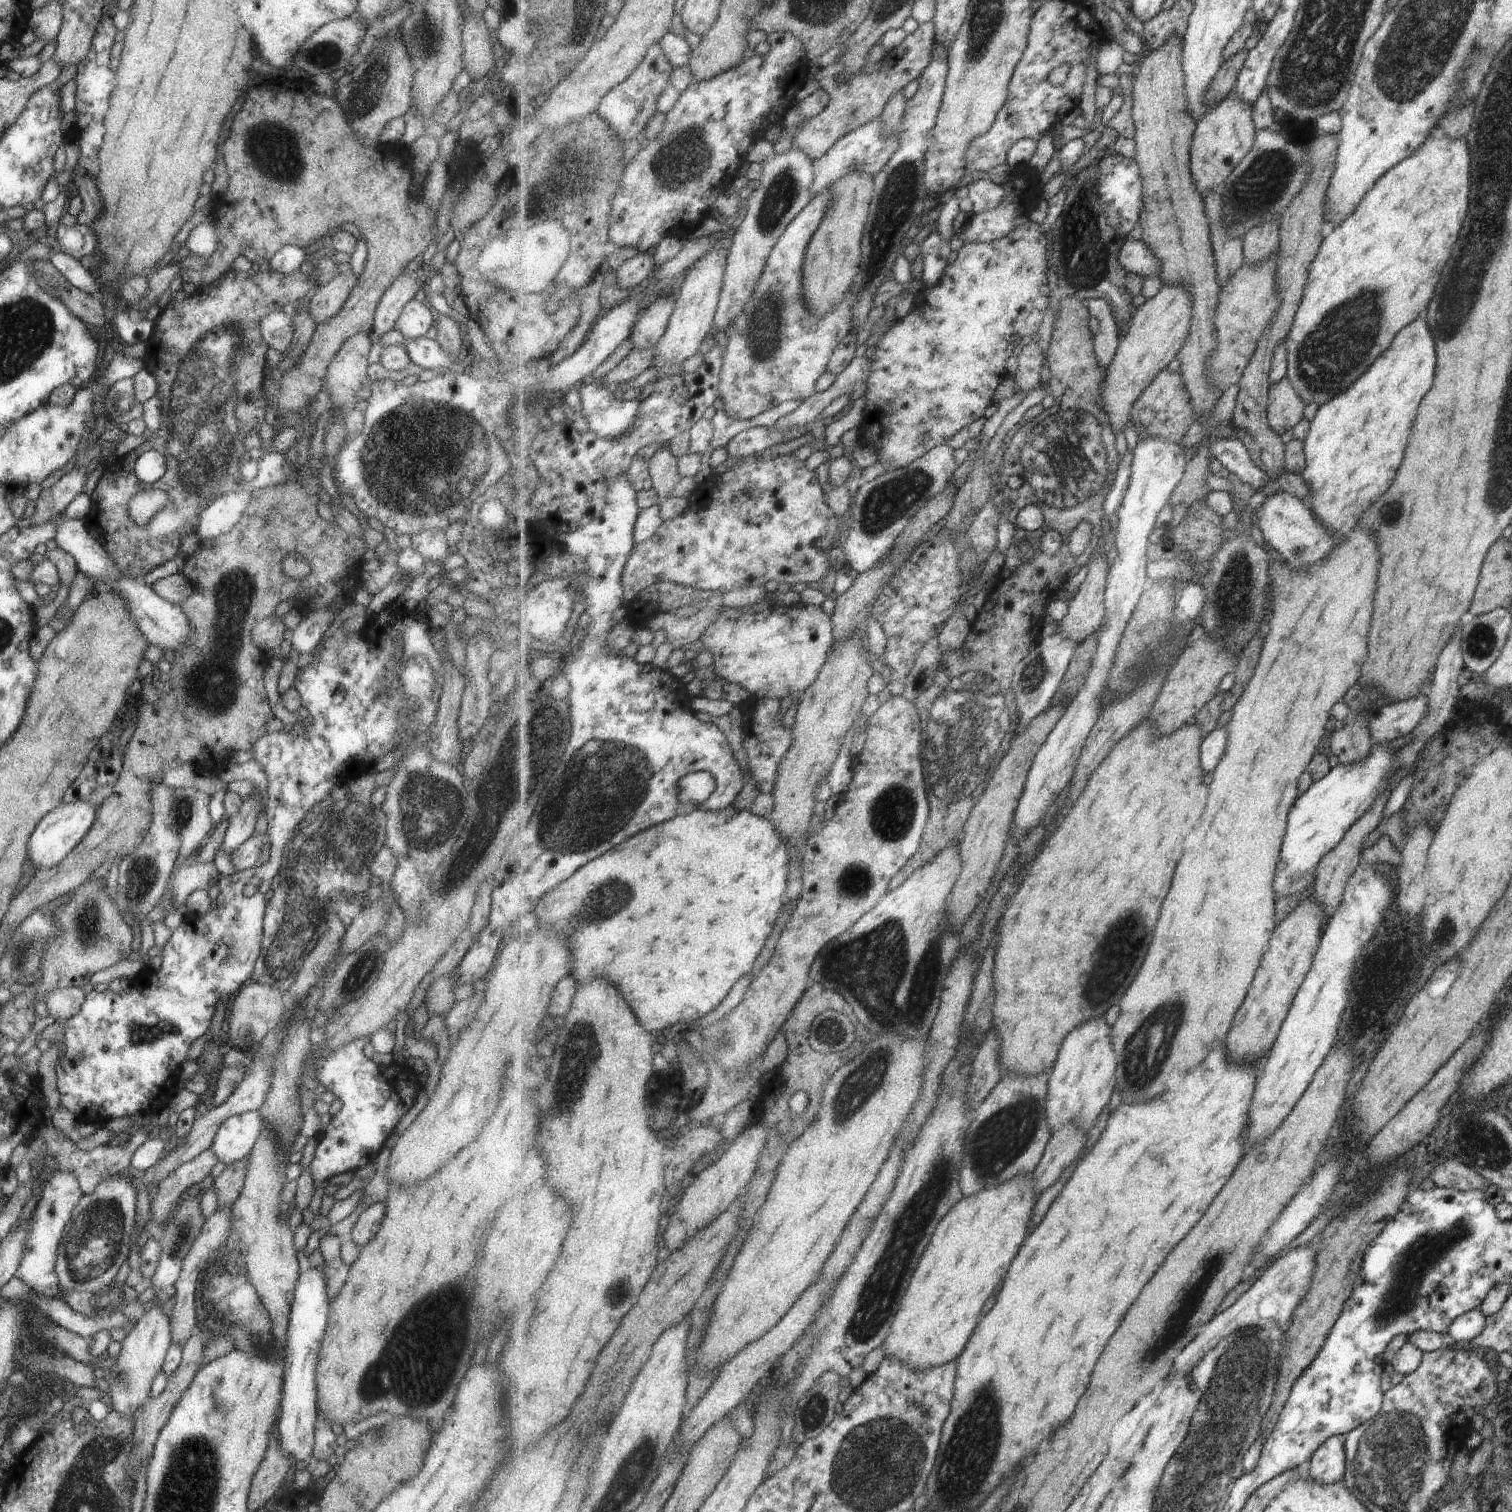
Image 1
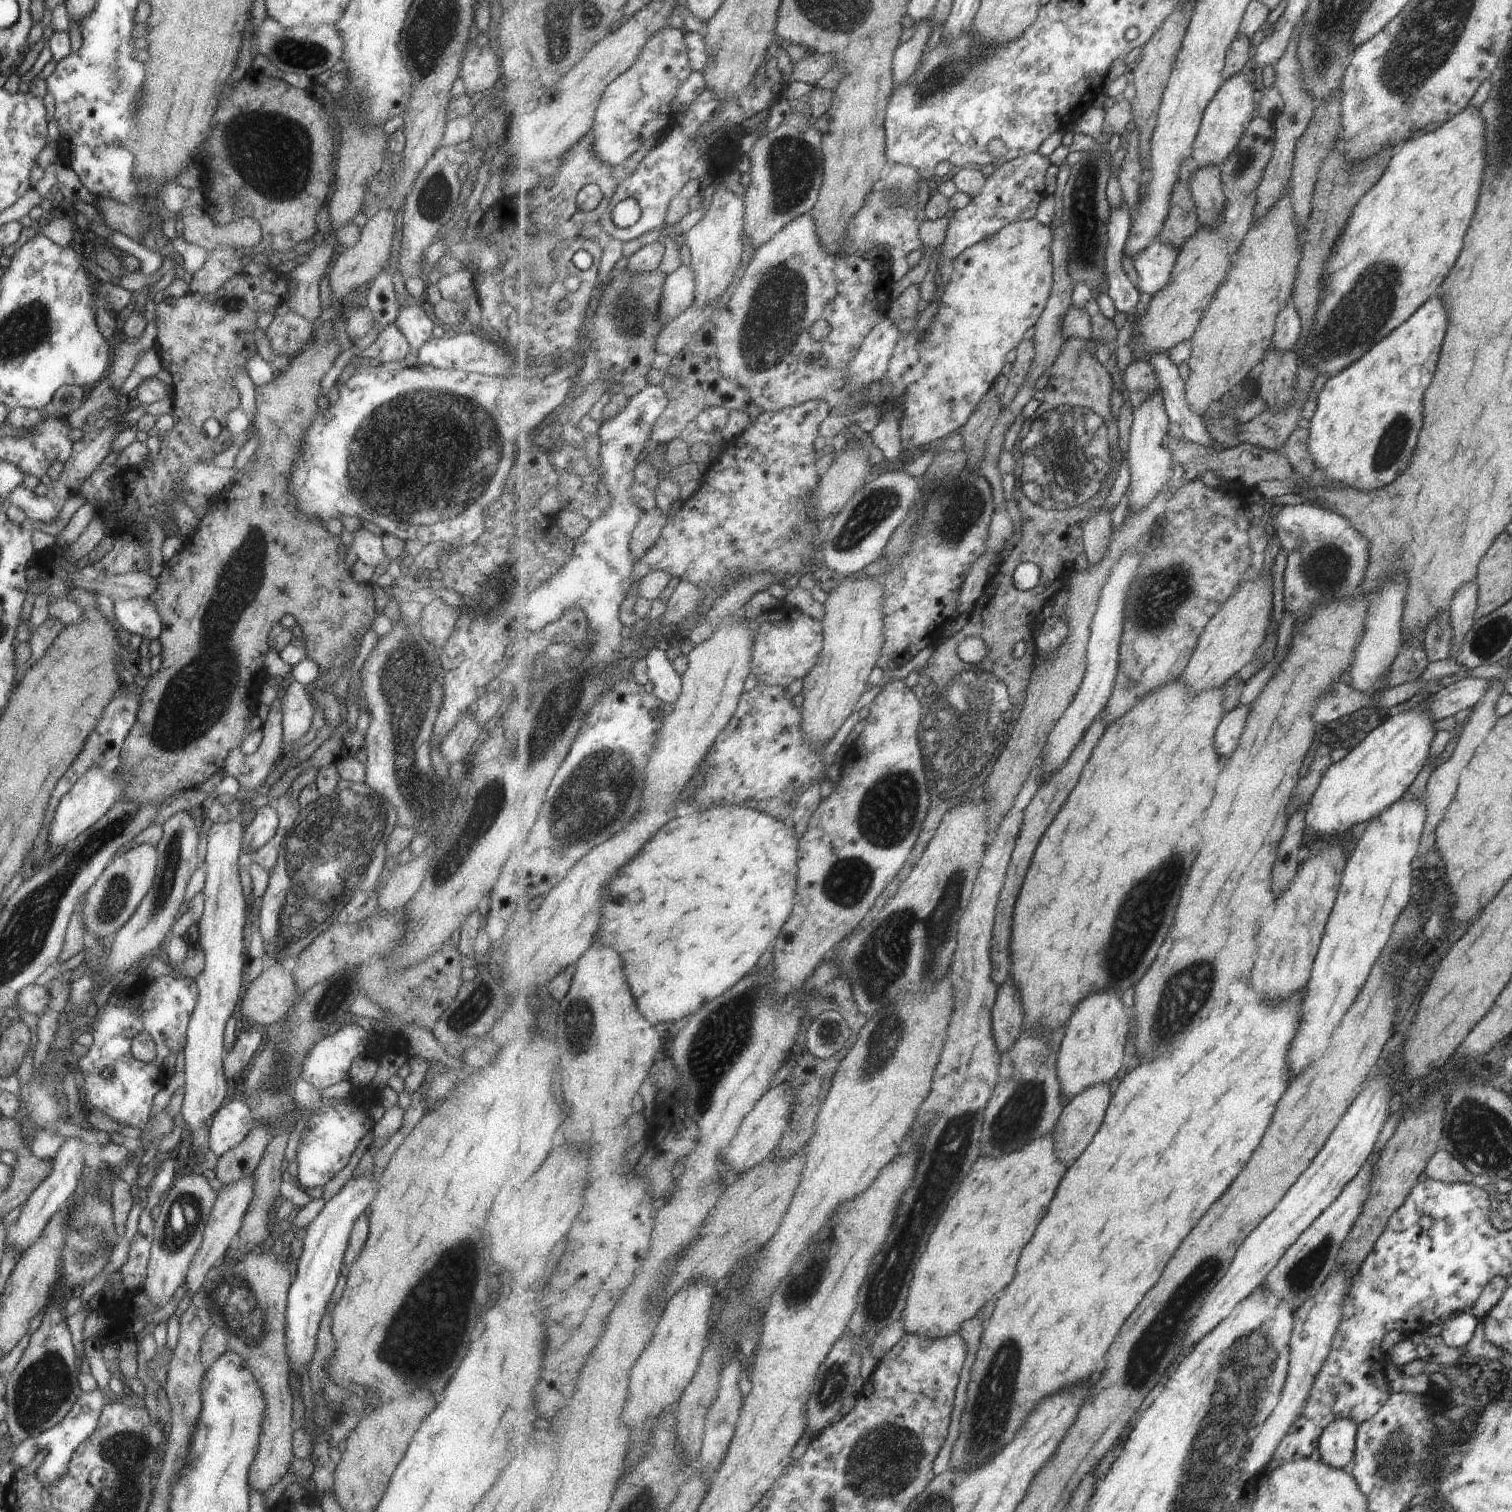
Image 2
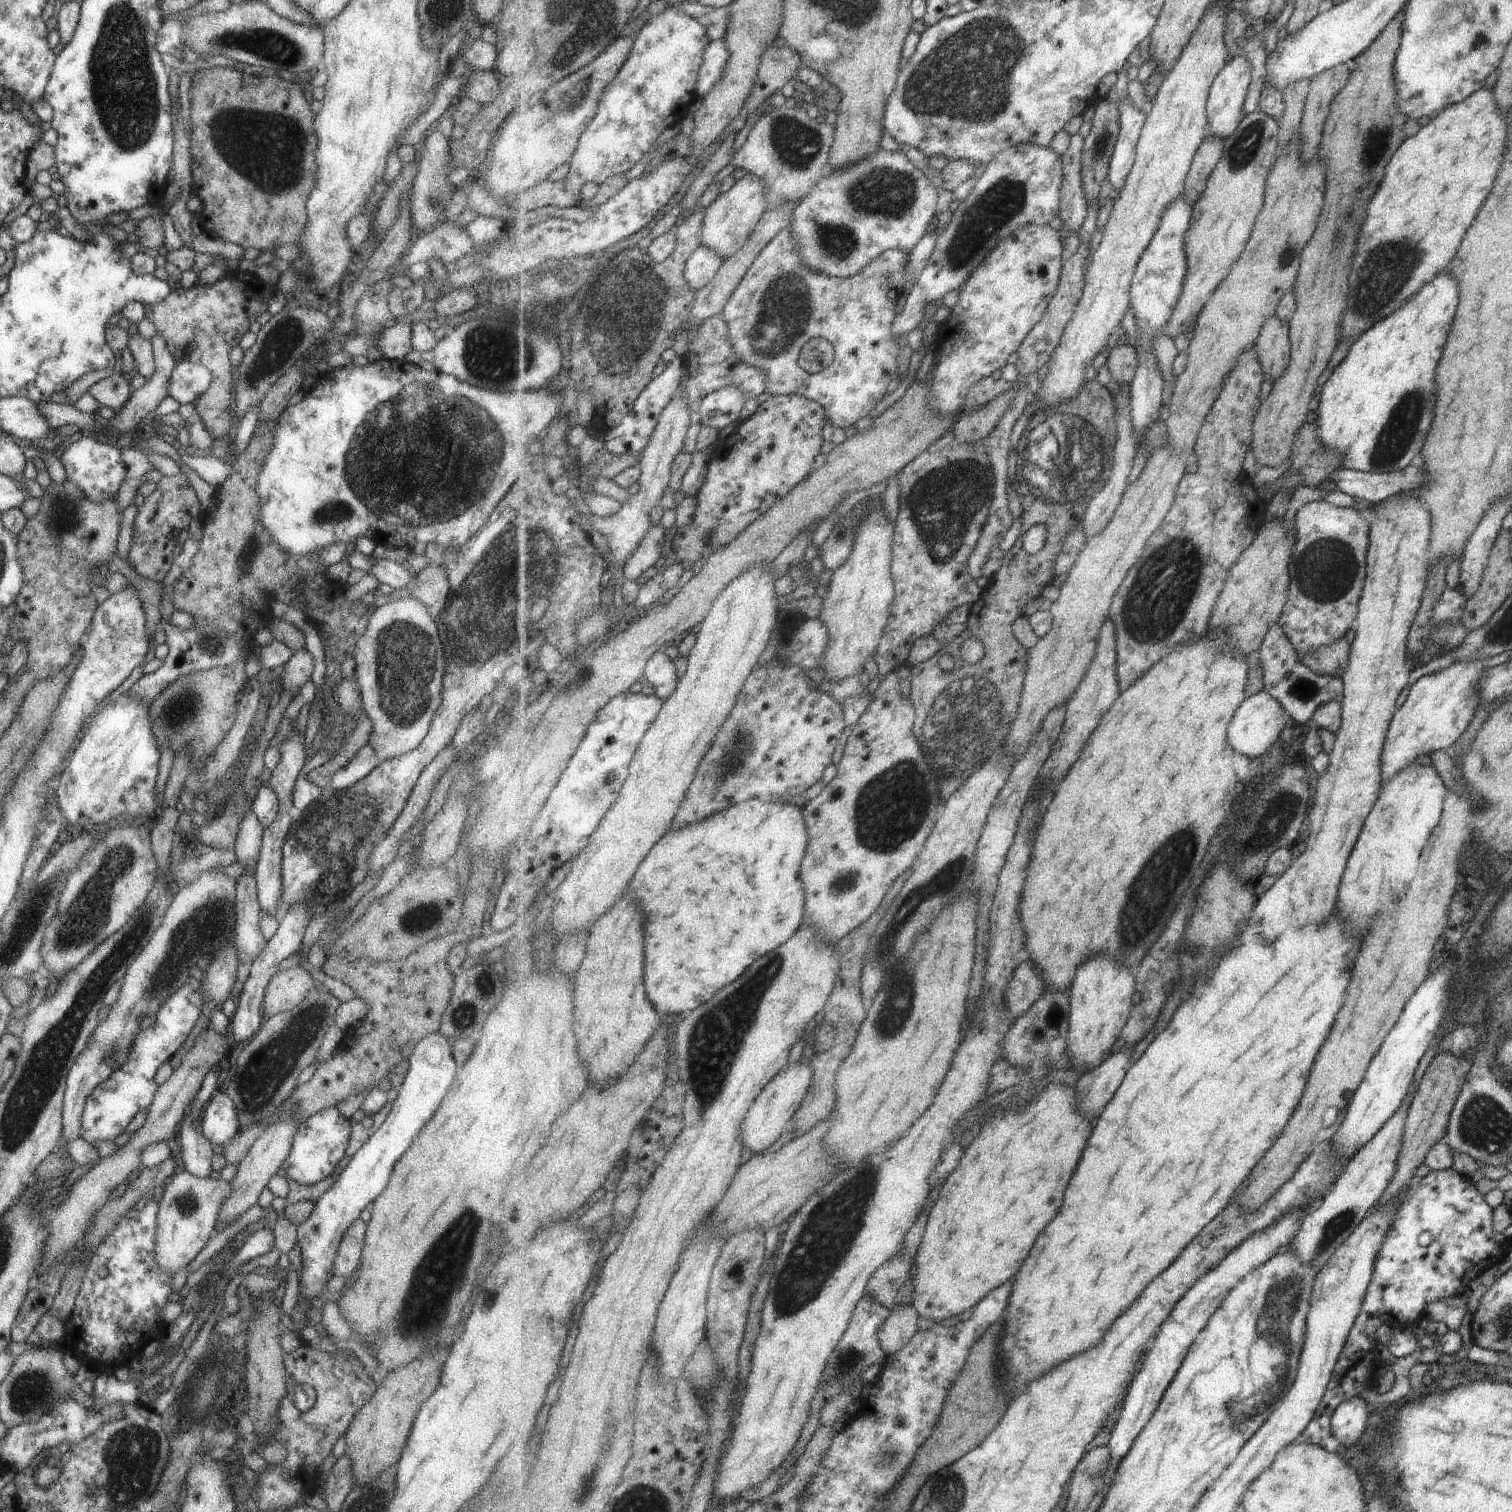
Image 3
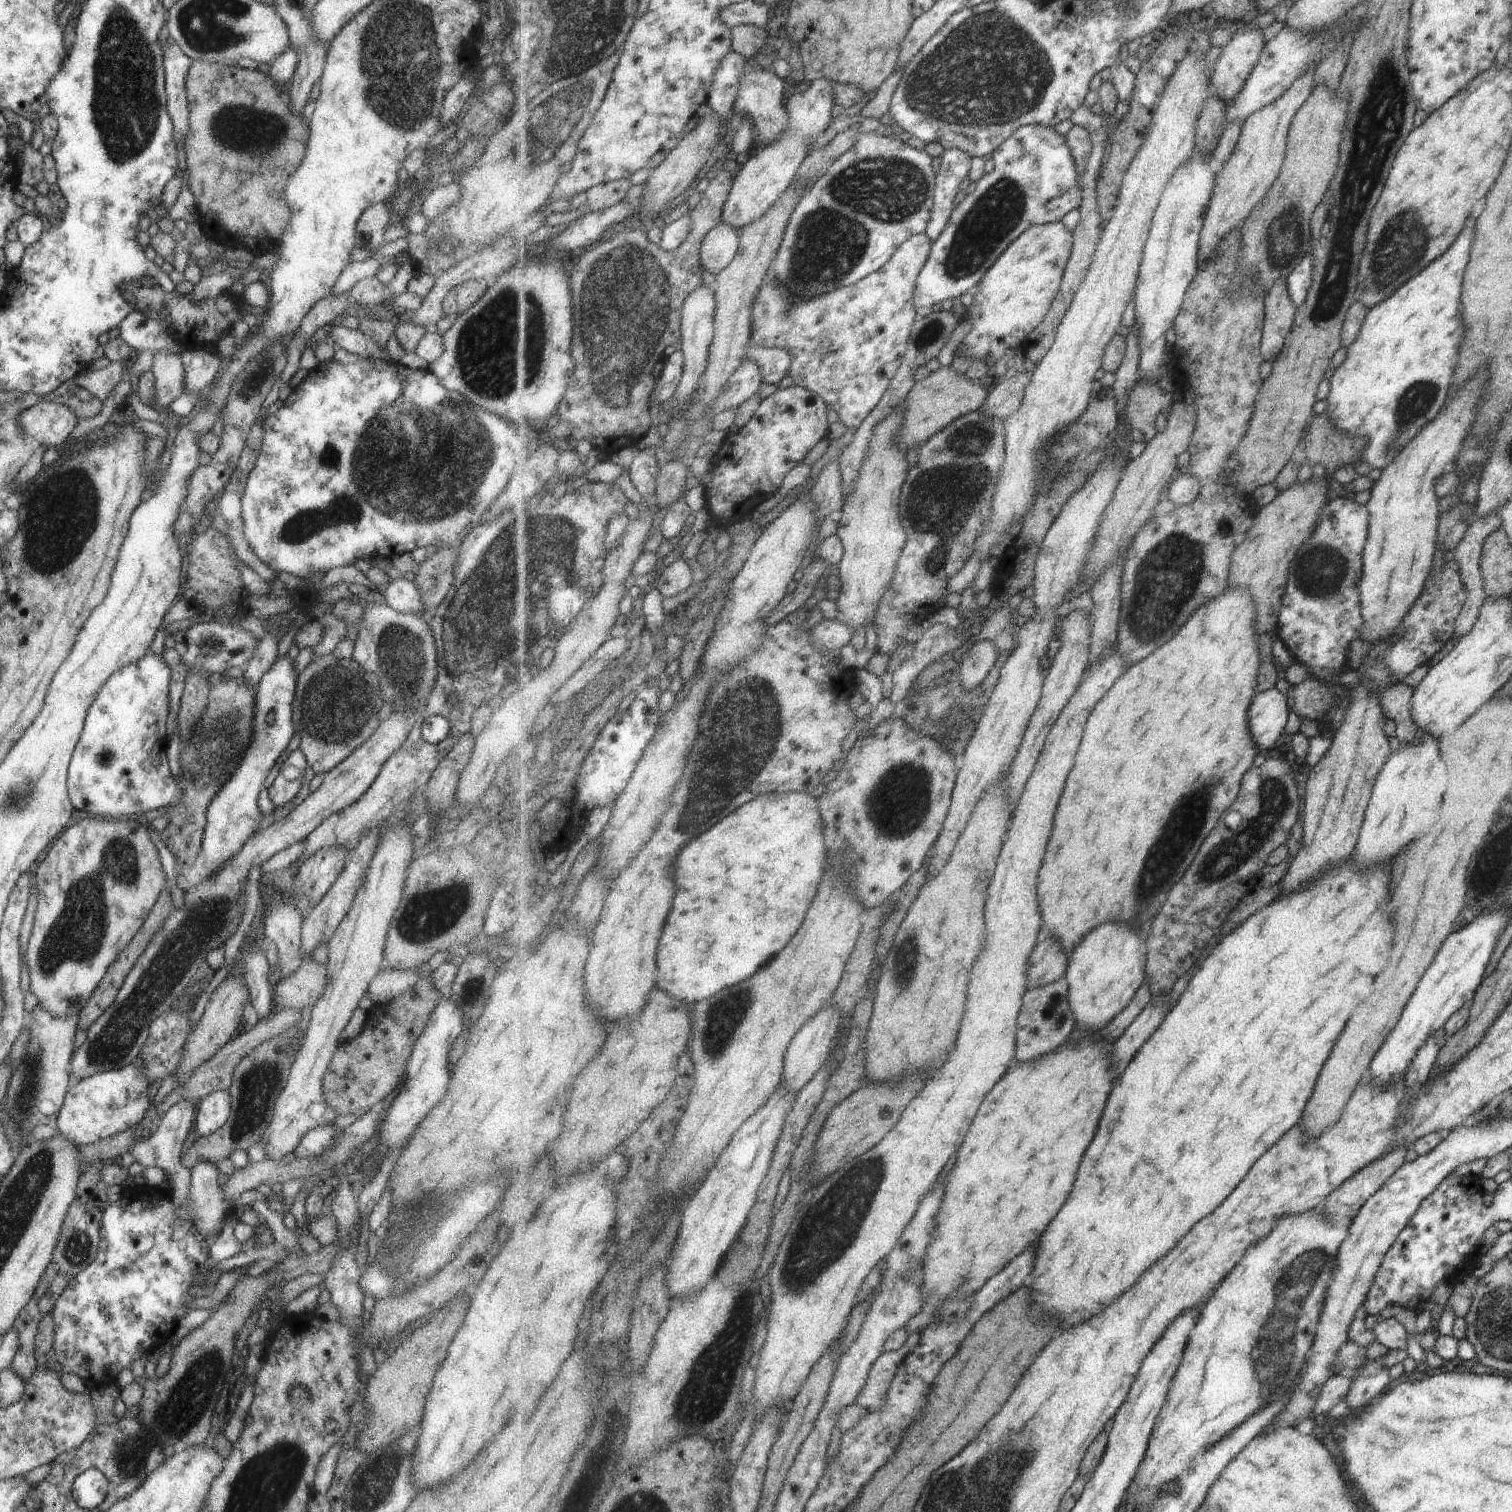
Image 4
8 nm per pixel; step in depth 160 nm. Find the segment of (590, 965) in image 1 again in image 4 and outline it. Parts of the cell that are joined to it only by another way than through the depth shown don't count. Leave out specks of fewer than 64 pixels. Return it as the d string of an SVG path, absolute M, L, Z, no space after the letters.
M786 792L761 795L748 803L742 804L735 812L732 812L719 822L713 830L694 838L683 854L679 853L679 862L675 862L675 882L679 882L679 894L675 896L675 910L671 912L671 918L667 920L667 930L663 930L663 942L659 946L659 982L657 988L667 990L671 998L683 1002L701 1002L714 997L717 992L735 986L747 980L765 966L769 960L777 956L790 944L794 934L802 928L802 922L806 920L810 912L811 903L815 900L818 888L823 880L826 870L826 858L829 847L826 846L825 823L819 810L819 799L805 793Z

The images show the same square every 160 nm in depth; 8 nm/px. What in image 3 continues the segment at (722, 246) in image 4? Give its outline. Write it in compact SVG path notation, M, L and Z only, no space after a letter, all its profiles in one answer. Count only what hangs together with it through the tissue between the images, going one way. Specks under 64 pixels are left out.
M702 246L687 261L683 273L686 285L693 291L705 288L717 276L724 262L725 259L715 254L715 251Z

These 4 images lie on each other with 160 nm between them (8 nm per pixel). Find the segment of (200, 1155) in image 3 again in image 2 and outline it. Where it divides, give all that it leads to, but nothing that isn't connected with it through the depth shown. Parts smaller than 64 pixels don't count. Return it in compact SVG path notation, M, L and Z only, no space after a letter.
M238 819L224 823L212 823L207 831L204 896L201 916L196 923L197 942L204 952L204 967L195 981L198 995L186 1026L184 1056L183 1100L180 1108L184 1124L189 1128L190 1148L195 1155L207 1151L208 1122L221 1106L227 1088L222 1071L223 1028L233 1014L239 1000L241 970L247 957L243 956L243 927L247 912L246 902L237 875L237 858L241 853L240 840L243 827Z

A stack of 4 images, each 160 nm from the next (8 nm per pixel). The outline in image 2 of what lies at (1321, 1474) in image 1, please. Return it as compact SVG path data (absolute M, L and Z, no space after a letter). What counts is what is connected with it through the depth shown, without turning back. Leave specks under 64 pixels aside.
M1337 1419L1322 1430L1318 1441L1317 1460L1341 1469L1354 1457L1354 1438L1357 1425L1350 1419Z

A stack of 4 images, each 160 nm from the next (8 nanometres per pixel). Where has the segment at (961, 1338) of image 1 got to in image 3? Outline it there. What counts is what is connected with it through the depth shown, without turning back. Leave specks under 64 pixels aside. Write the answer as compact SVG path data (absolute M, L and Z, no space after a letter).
M1055 1081L1045 1088L1037 1102L1031 1102L1027 1108L1014 1103L1006 1109L1005 1116L999 1116L1002 1111L997 1110L991 1113L993 1116L997 1114L997 1118L989 1126L983 1128L983 1122L978 1126L971 1143L965 1148L961 1166L940 1189L913 1260L909 1306L921 1318L941 1321L969 1308L973 1310L986 1295L1015 1278L1023 1268L1037 1238L1055 1220L1057 1210L1063 1206L1069 1180L1073 1178L1093 1132L1093 1124L1079 1114L1076 1098L1075 1086L1068 1087Z

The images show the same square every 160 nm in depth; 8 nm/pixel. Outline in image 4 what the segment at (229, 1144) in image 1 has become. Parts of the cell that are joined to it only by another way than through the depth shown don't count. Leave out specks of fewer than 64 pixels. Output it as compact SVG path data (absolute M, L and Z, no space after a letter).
M226 1089L206 1094L197 1106L195 1132L199 1137L209 1136L227 1120L229 1113L230 1096Z

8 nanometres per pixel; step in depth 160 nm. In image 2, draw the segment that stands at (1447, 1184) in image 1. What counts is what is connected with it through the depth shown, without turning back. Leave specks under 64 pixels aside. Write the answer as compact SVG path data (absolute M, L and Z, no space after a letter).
M1436 1150L1424 1168L1427 1179L1446 1183L1472 1183L1473 1176L1447 1151Z

